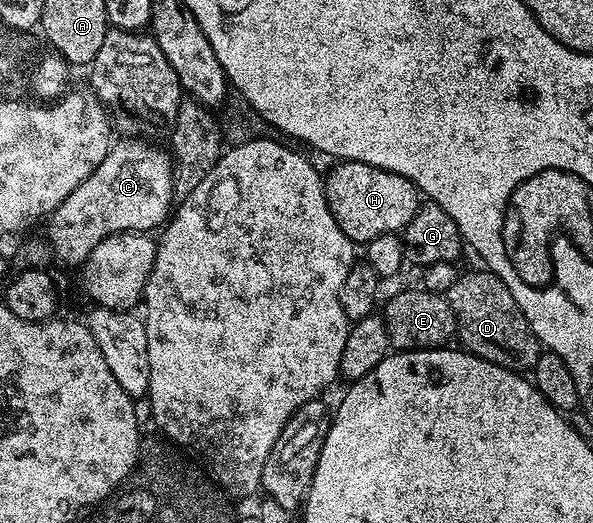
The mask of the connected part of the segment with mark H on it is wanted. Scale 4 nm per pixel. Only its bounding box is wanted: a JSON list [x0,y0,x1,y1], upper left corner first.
[325,160,421,245]

